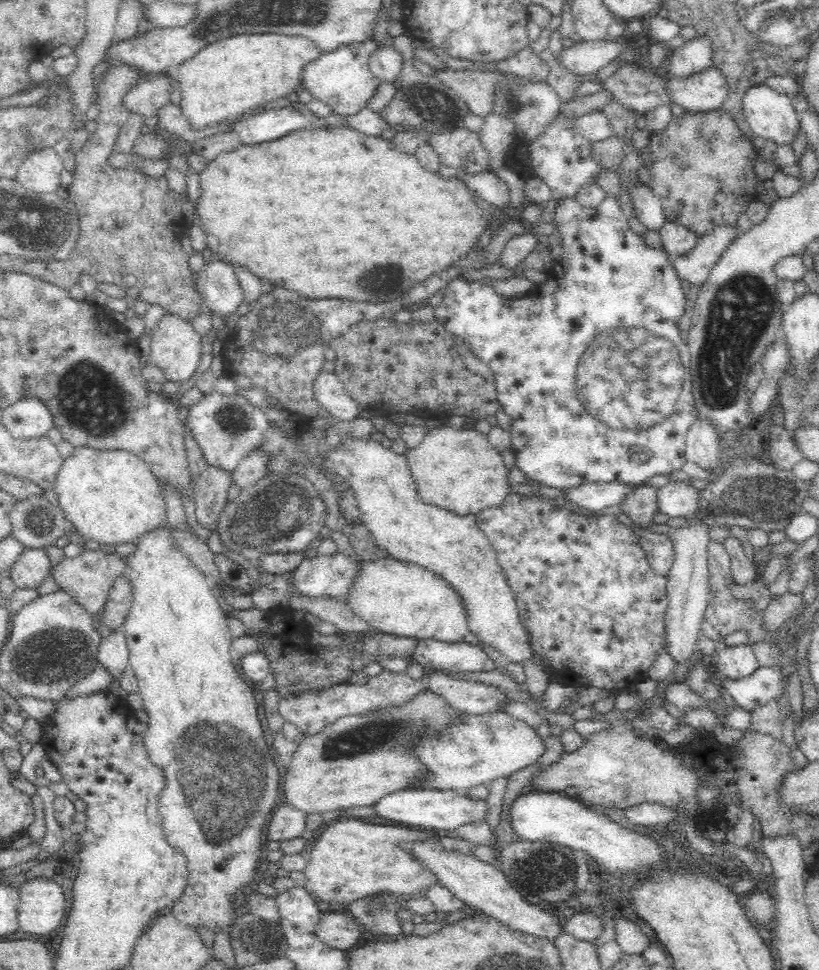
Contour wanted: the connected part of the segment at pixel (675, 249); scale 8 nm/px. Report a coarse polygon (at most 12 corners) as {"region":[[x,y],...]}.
{"region":[[665,221],[659,233],[668,256],[683,256],[699,238],[674,221]]}

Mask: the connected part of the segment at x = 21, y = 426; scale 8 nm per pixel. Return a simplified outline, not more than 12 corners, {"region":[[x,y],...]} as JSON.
{"region":[[39,398],[3,409],[12,436],[34,438],[54,427],[49,405]]}

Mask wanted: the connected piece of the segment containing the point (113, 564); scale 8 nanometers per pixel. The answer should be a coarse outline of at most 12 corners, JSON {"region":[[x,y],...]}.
{"region":[[84,550],[51,574],[96,624],[128,570],[119,555]]}

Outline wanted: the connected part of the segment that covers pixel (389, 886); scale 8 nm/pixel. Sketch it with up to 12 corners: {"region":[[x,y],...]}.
{"region":[[340,820],[308,853],[303,887],[341,907],[426,896],[440,883],[408,826]]}

